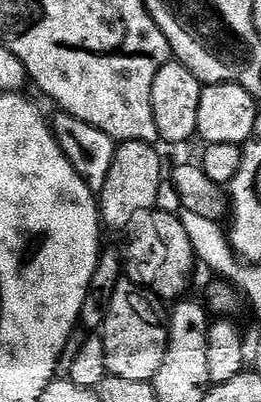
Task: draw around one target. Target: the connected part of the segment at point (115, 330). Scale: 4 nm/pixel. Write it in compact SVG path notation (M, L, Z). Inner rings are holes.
M122 277L114 284L114 292L109 300L100 324L107 372L116 377L125 377L128 381L149 383L164 361L168 338L167 324L163 316L162 319L158 316L158 307L154 304L155 296L133 280Z

